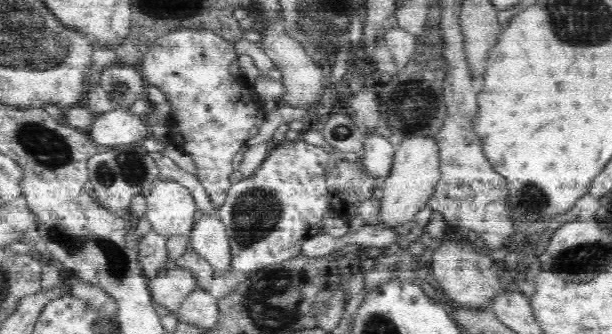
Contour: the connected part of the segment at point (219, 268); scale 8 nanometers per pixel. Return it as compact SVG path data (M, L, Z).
M202 215L196 219L187 239L193 250L211 265L215 277L226 276L231 271L229 237L218 216Z

